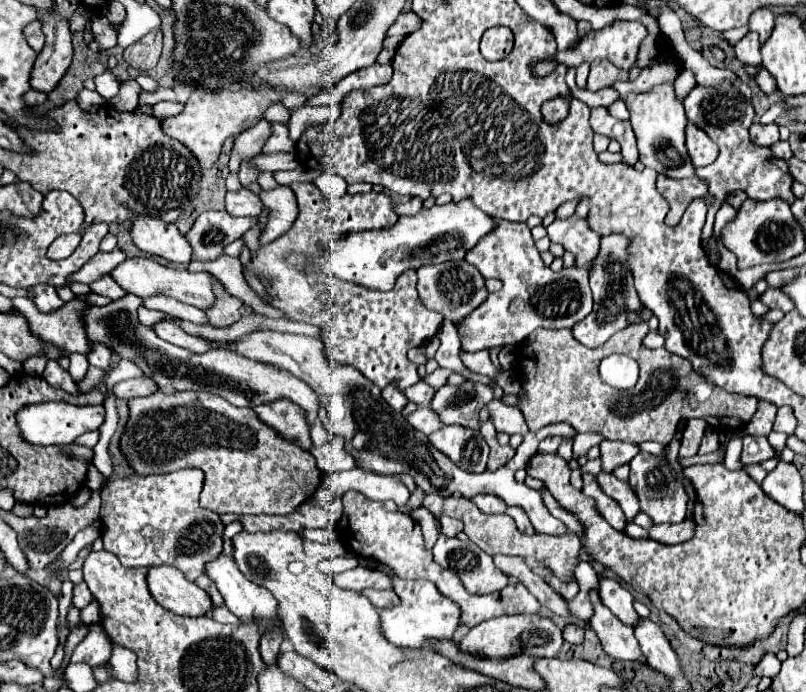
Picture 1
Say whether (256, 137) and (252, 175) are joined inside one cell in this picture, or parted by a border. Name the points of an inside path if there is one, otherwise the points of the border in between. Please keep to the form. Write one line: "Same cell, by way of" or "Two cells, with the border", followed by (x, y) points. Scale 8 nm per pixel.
Two cells, with the border (238, 174), (242, 161), (244, 159), (251, 158)

